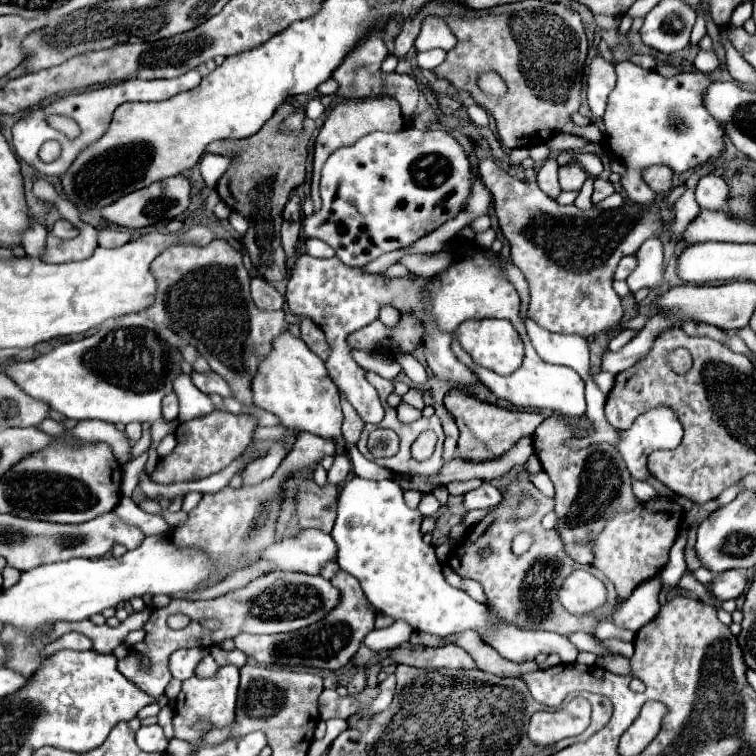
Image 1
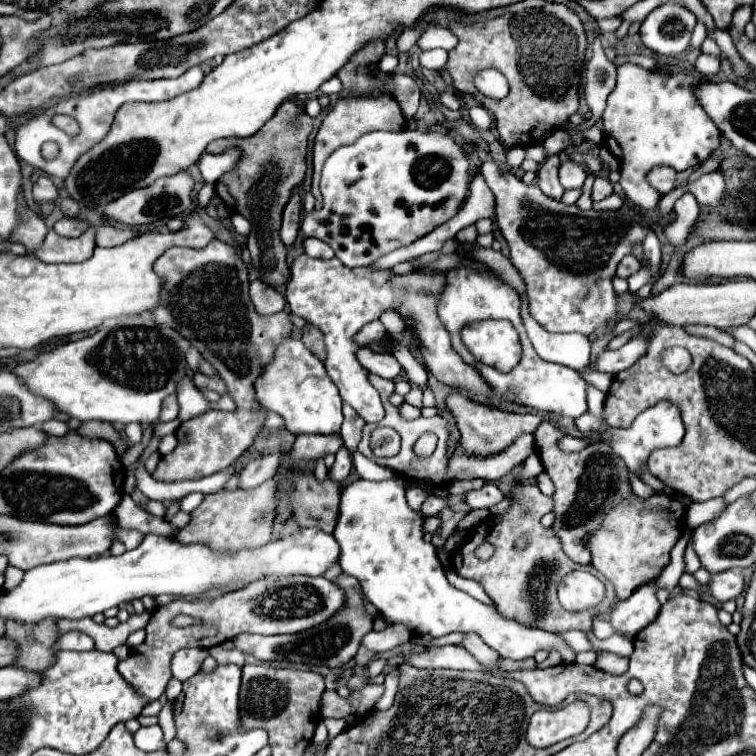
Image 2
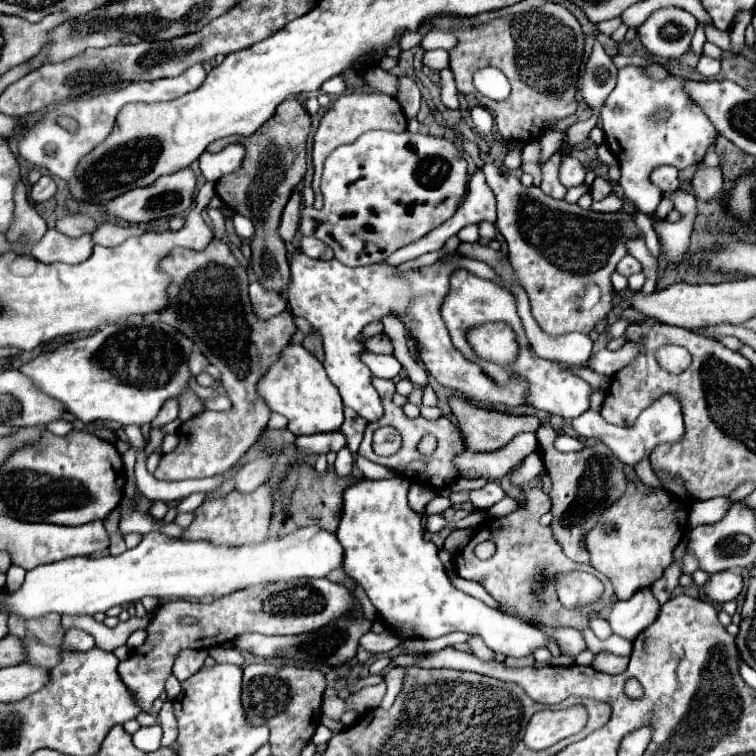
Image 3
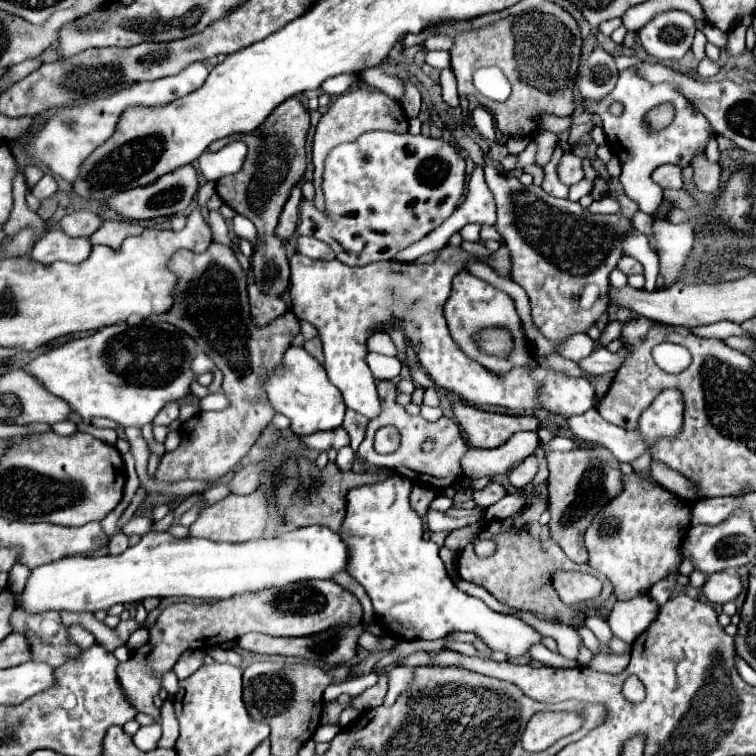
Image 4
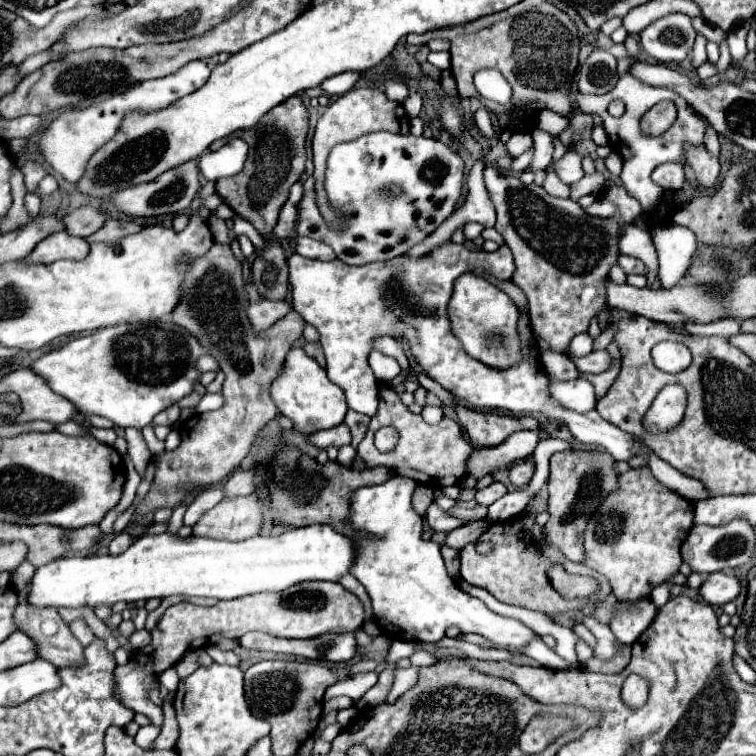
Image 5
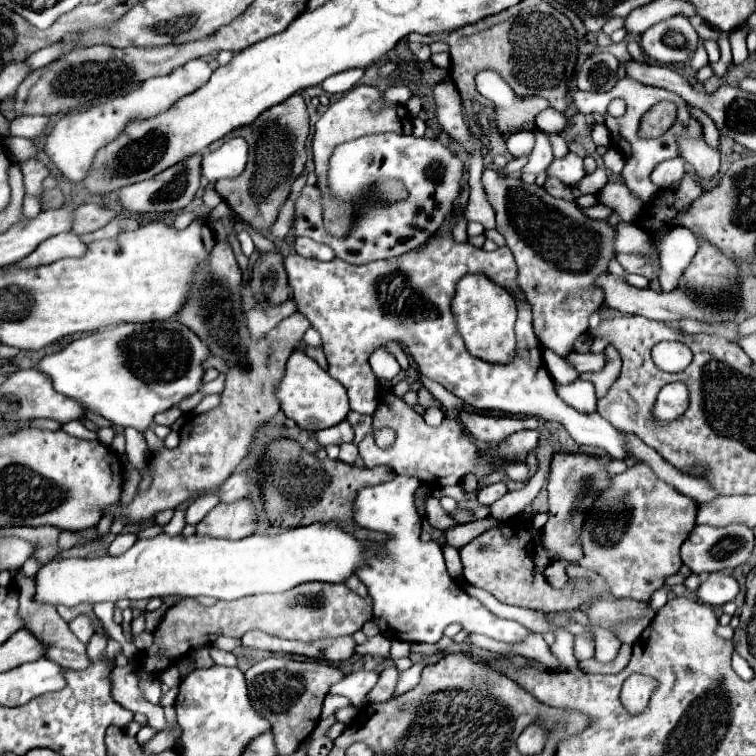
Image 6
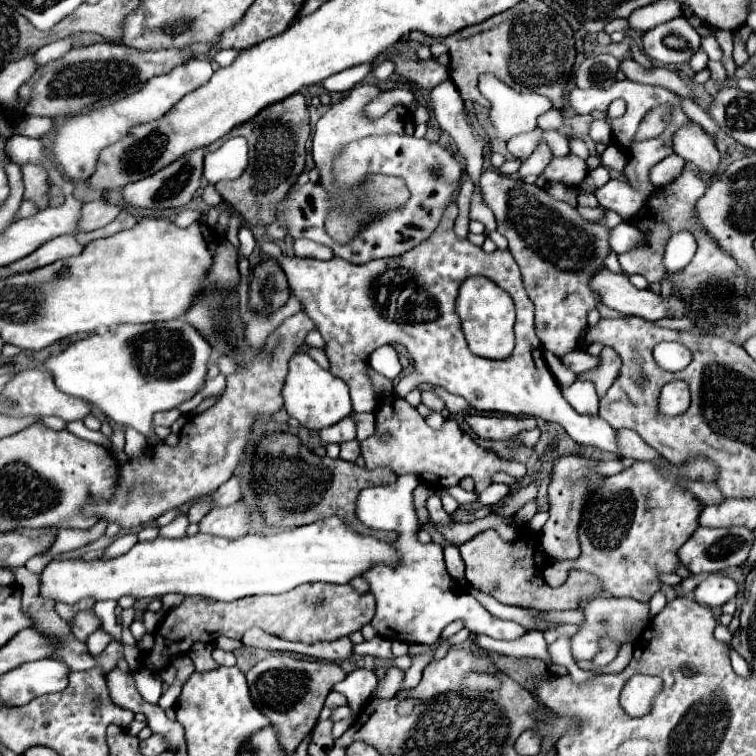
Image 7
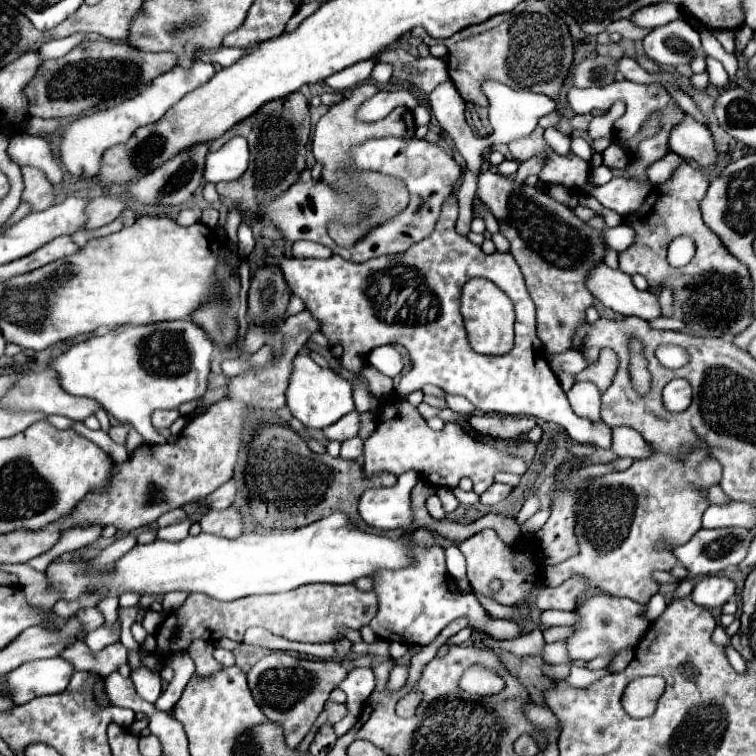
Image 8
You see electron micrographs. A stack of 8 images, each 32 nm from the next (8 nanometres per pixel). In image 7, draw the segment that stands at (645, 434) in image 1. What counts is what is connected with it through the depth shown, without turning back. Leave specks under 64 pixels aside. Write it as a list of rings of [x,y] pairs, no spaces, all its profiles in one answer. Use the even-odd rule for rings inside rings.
[[[450,204],[442,216],[440,226],[436,232],[418,244],[416,248],[404,252],[402,256],[394,258],[380,258],[372,260],[368,264],[350,264],[346,260],[340,260],[334,256],[332,260],[314,260],[314,258],[300,258],[300,256],[280,256],[282,268],[286,272],[288,284],[292,294],[300,300],[302,312],[310,316],[314,322],[316,330],[322,334],[326,342],[326,356],[330,360],[330,372],[344,380],[350,388],[350,400],[352,400],[352,410],[354,412],[374,412],[376,410],[376,392],[372,388],[372,380],[366,374],[368,372],[368,356],[384,346],[384,344],[402,344],[408,348],[412,360],[414,360],[414,372],[401,378],[400,382],[394,387],[394,394],[399,398],[414,390],[418,384],[438,384],[446,388],[450,394],[462,396],[470,402],[472,408],[480,412],[504,412],[512,416],[536,416],[546,422],[558,422],[564,426],[564,430],[570,434],[570,438],[578,444],[584,446],[594,446],[606,452],[612,452],[620,456],[618,450],[618,436],[616,430],[606,424],[600,416],[580,416],[570,408],[570,404],[562,398],[560,388],[556,378],[546,370],[546,362],[542,356],[542,342],[534,334],[534,306],[528,300],[528,294],[522,286],[520,280],[520,268],[510,254],[510,250],[494,250],[494,252],[484,252],[482,248],[470,244],[468,240],[458,240],[452,226],[458,216],[458,206]],[[468,276],[486,276],[494,280],[500,288],[504,288],[514,304],[516,304],[516,348],[510,358],[506,360],[486,360],[480,356],[474,356],[464,340],[464,334],[460,330],[460,320],[454,310],[454,300],[458,296],[458,286],[464,278]],[[676,380],[662,388],[660,400],[658,400],[658,410],[662,412],[662,416],[682,414],[686,412],[688,406],[690,406],[690,390],[686,382]]]

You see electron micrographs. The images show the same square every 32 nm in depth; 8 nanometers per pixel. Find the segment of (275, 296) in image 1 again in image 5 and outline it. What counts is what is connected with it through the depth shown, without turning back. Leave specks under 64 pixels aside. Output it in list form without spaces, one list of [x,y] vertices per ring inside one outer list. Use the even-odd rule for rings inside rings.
[[[248,284],[246,290],[250,296],[248,318],[254,322],[258,332],[262,332],[264,328],[270,328],[270,324],[274,324],[276,320],[280,320],[292,310],[292,306],[286,300],[270,300],[270,298],[260,296],[252,284]]]

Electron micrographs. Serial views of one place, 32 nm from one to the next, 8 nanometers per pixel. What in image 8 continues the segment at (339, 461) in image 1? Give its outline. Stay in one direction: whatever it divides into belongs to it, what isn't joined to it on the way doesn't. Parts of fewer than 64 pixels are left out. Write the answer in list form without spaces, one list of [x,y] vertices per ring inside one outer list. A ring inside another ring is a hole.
[[[356,436],[352,440],[342,442],[342,450],[340,450],[340,458],[344,460],[356,460],[362,454],[362,440]]]

